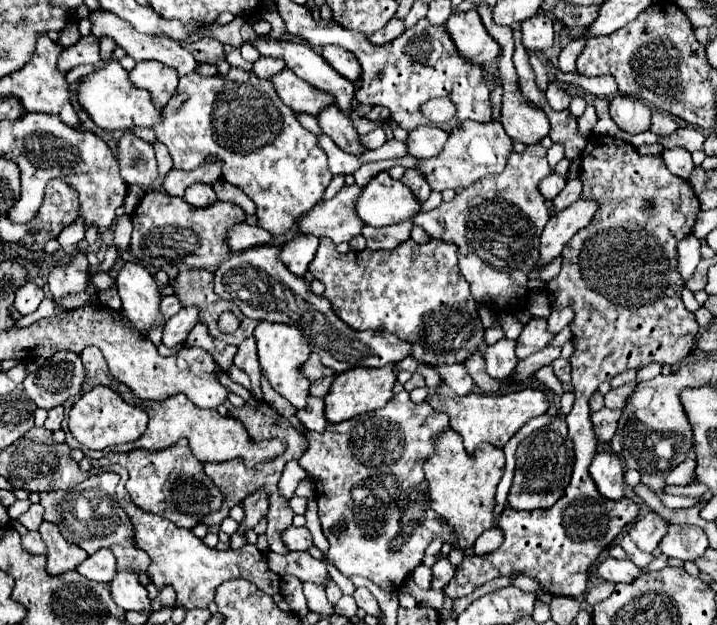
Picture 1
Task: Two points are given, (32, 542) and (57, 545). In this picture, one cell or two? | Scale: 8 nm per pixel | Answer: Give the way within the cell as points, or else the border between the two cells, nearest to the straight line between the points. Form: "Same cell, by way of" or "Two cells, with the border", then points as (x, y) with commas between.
Two cells, with the border (38, 531), (39, 534), (41, 534), (41, 536), (45, 539), (47, 545), (48, 552), (46, 553), (46, 556)

